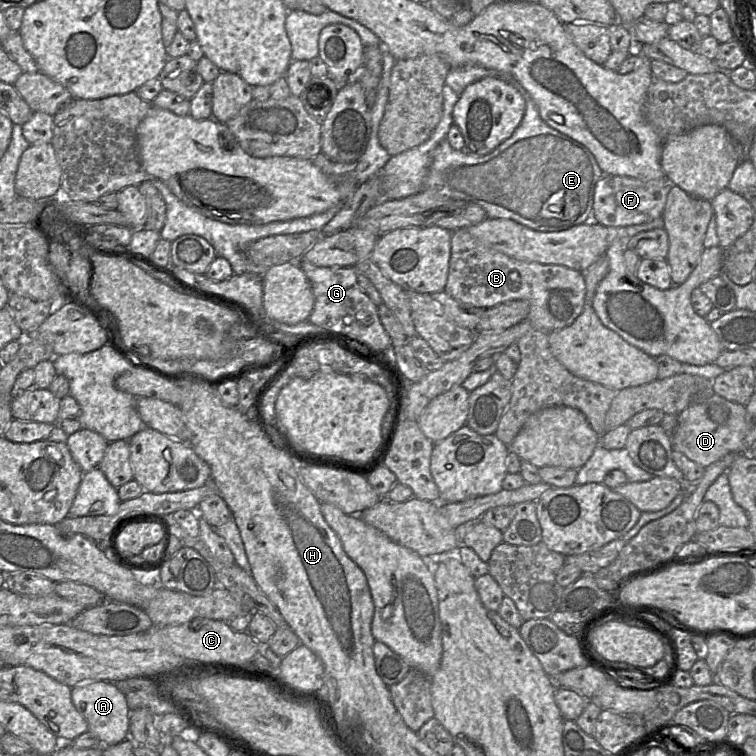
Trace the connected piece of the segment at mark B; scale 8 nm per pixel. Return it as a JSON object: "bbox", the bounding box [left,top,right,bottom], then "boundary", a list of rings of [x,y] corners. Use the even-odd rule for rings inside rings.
{"bbox":[444,228,586,332],"boundary":[[[460,228],[452,231],[449,273],[444,292],[465,304],[485,309],[512,300],[526,300],[529,313],[524,321],[528,321],[533,330],[552,332],[569,326],[581,314],[585,304],[586,284],[580,271],[561,265],[517,260],[486,246],[474,238],[467,228]]]}

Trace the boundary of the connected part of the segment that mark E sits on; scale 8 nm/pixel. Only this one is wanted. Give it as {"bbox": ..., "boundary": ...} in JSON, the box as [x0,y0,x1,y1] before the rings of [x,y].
{"bbox":[424,88,604,232],"boundary":[[[519,88],[519,92],[525,99],[526,107],[513,134],[484,156],[455,150],[446,137],[433,153],[424,189],[437,191],[454,200],[474,202],[486,211],[488,218],[511,219],[540,232],[560,232],[589,222],[593,218],[595,186],[604,172],[584,145],[542,120],[535,102],[524,88]]]}

